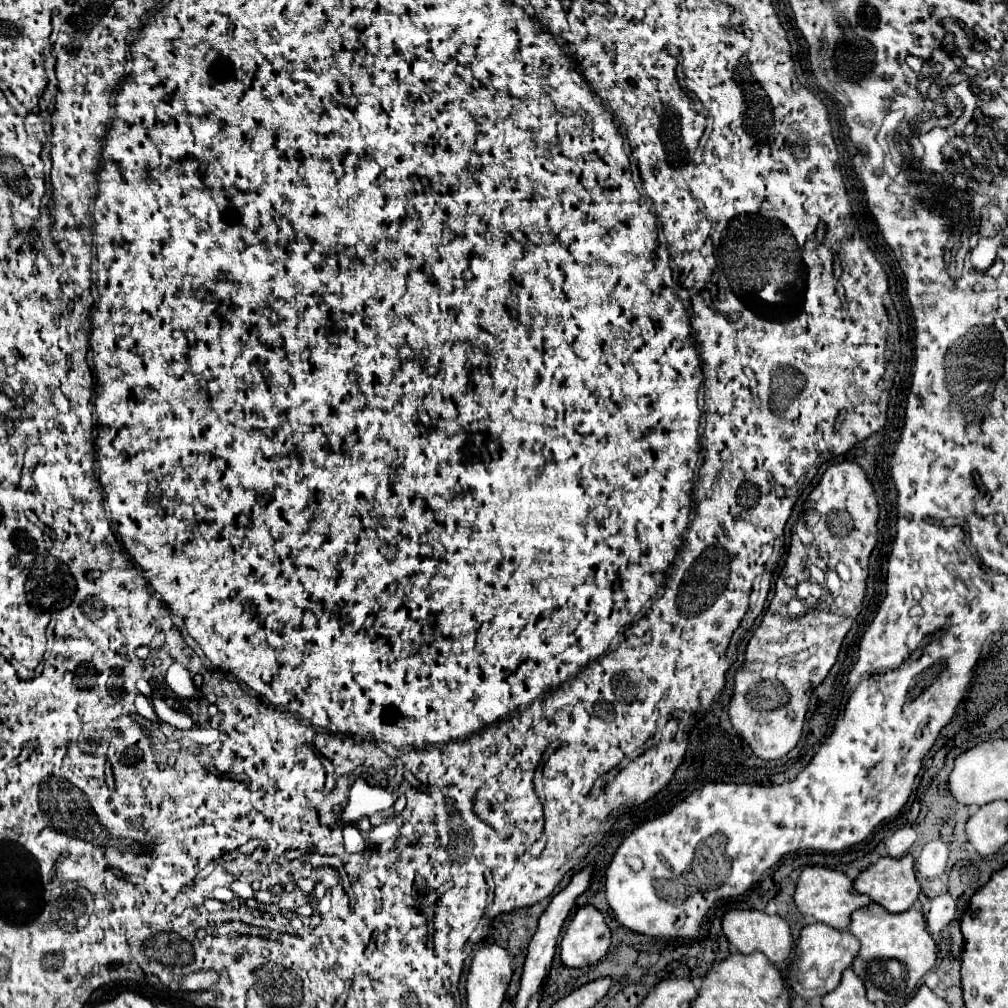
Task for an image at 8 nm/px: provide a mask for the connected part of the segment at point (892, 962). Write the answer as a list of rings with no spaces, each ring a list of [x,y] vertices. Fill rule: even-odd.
[[[871,902],[853,914],[849,930],[859,938],[861,952],[853,962],[853,972],[861,976],[871,1002],[907,1002],[913,998],[921,978],[935,966],[937,944],[925,930],[925,918],[917,908],[891,914],[883,906]]]

